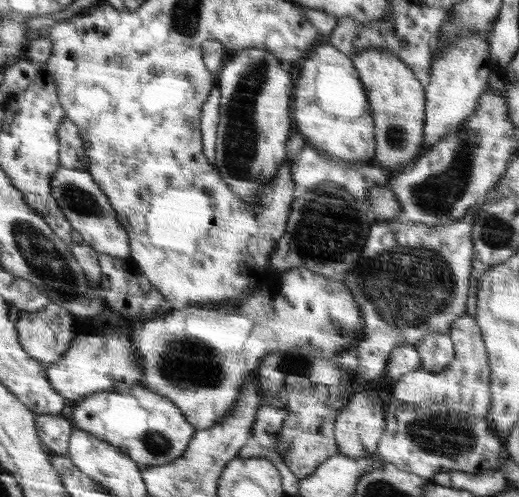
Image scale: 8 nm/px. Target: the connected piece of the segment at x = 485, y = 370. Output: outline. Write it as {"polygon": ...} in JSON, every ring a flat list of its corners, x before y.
{"polygon":[[465,314,453,323,449,334,455,343,452,364,438,375,426,374,422,368,405,373,393,381,390,395,405,403,438,403,467,415,489,416,492,407,491,363,488,361,487,346,479,323,473,315]]}

